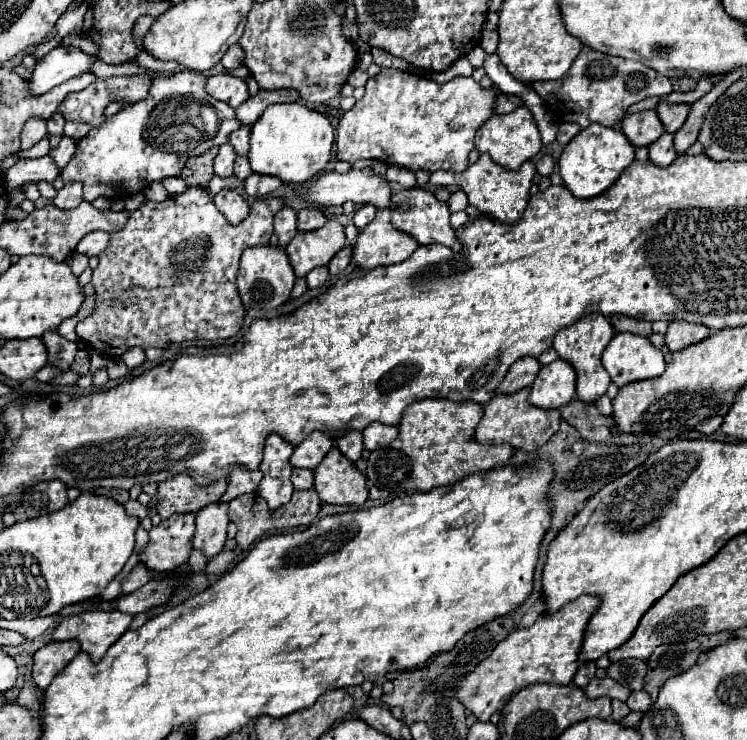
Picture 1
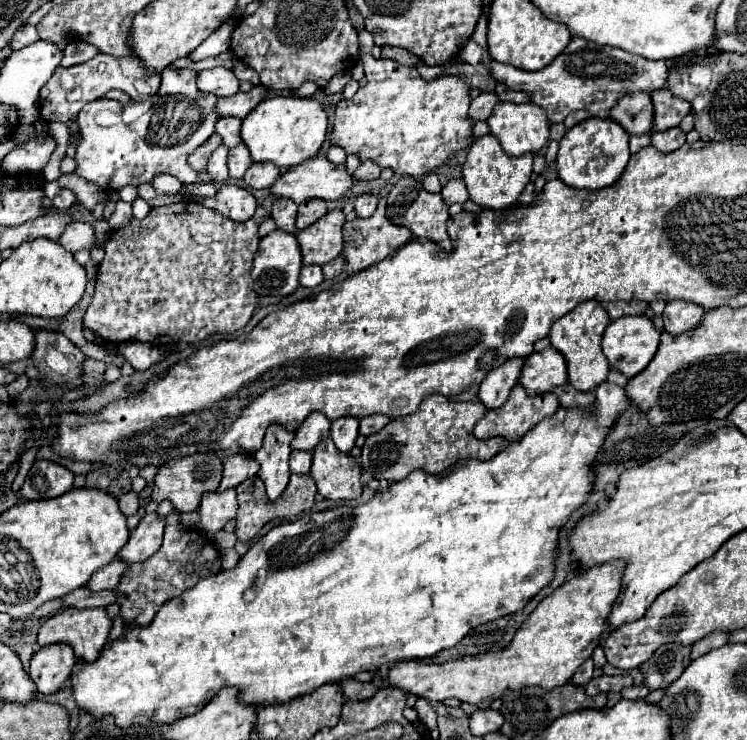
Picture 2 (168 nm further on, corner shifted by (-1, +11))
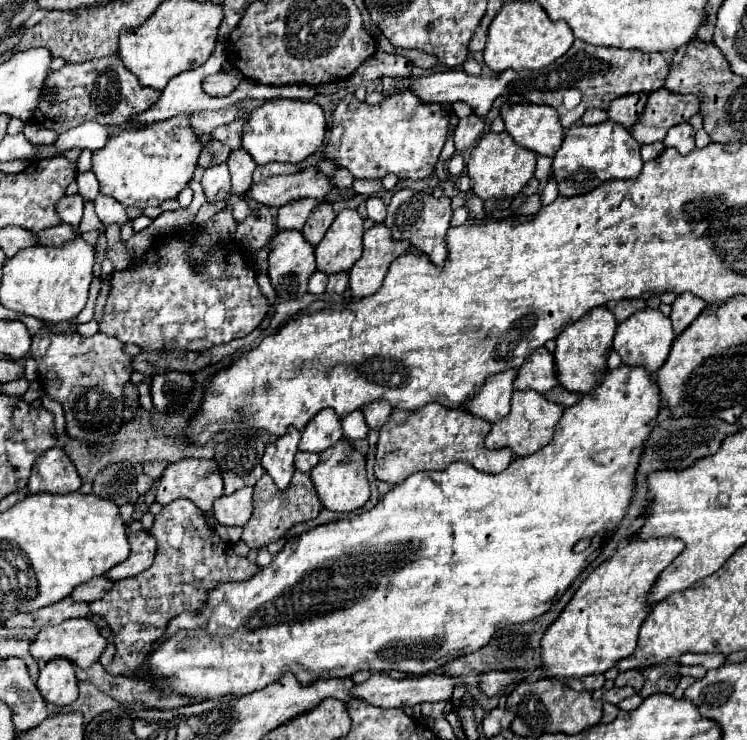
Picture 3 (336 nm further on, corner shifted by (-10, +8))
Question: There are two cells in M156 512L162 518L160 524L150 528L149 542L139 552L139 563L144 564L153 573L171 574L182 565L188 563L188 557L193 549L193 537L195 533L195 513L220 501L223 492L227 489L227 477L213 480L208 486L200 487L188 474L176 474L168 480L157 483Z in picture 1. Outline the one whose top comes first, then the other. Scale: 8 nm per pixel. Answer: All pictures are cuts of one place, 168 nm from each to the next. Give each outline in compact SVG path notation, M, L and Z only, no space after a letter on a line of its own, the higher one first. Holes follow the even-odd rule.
M182 473L157 483L157 488L156 512L164 521L174 514L196 513L208 504L220 501L227 489L227 477L200 487L188 474Z
M195 513L174 514L150 528L149 542L139 552L139 563L153 573L171 574L188 563L193 549Z

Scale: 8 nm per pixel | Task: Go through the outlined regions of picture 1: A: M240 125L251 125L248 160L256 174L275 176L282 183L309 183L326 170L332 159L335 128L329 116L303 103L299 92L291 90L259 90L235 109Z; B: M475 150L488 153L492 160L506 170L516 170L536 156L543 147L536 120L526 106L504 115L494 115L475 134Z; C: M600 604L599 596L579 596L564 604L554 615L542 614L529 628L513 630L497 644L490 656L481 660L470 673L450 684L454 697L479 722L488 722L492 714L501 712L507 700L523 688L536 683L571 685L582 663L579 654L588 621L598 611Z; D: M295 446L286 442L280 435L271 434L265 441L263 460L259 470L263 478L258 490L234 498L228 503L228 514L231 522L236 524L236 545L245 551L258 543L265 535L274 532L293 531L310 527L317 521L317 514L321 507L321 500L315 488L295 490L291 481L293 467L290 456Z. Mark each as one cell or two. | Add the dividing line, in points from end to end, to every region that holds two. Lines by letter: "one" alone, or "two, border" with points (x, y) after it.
A: two, border (302, 103), (273, 103), (250, 124)
B: one
C: one
D: two, border (294, 489), (288, 501), (274, 509), (271, 509), (266, 504), (257, 491)

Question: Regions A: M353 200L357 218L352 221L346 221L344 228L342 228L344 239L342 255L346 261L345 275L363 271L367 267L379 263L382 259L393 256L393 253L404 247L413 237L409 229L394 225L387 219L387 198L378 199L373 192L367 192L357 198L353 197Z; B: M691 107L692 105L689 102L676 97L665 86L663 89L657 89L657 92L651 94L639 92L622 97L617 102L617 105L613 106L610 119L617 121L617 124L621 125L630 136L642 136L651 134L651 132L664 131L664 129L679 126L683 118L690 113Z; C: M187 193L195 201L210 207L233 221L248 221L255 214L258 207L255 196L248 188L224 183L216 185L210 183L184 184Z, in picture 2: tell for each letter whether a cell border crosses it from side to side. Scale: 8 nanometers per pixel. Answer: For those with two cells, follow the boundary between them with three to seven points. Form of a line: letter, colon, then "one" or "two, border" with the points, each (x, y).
A: two, border (378, 199), (376, 208), (371, 214), (365, 217), (357, 217)
B: two, border (650, 94), (653, 107), (652, 131)
C: two, border (218, 185), (216, 191), (210, 196), (196, 196), (194, 198)

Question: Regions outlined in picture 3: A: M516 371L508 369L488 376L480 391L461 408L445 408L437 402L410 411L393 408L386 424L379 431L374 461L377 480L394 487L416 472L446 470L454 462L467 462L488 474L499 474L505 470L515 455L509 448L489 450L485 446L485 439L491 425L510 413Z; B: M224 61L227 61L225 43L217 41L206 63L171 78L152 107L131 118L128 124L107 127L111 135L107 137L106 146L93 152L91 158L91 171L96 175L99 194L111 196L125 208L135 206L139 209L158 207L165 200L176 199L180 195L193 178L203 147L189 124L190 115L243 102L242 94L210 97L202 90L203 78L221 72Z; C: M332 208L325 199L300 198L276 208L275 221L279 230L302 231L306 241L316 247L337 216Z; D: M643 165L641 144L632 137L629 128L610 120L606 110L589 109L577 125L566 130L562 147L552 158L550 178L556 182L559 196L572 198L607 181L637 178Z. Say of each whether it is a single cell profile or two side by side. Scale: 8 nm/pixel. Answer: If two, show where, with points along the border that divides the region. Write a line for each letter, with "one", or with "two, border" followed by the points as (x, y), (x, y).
A: two, border (462, 408), (477, 417), (485, 419), (490, 425)
B: two, border (189, 115), (187, 113), (180, 113), (145, 127), (127, 124)
C: two, border (324, 199), (307, 216), (301, 228), (302, 230)
D: two, border (608, 119), (593, 124), (580, 122)

